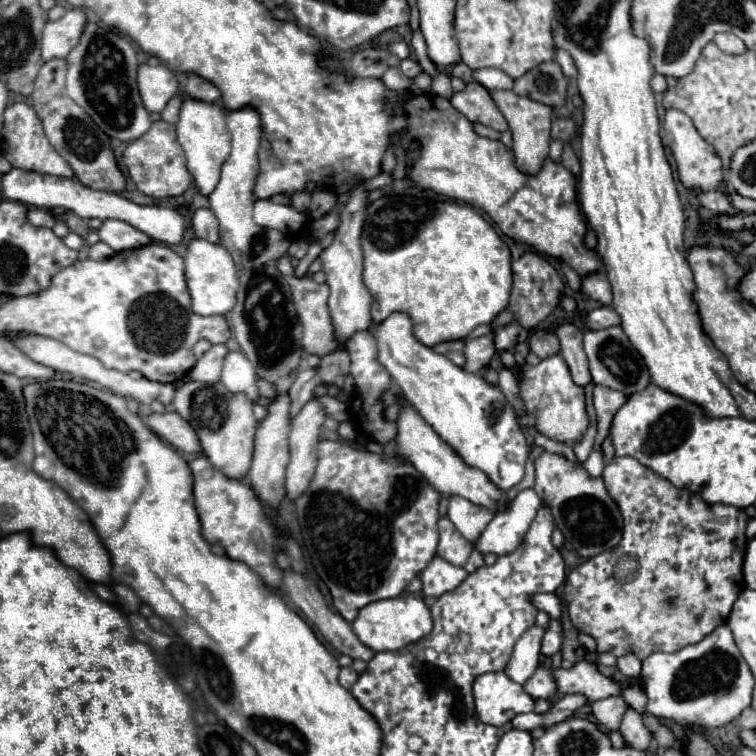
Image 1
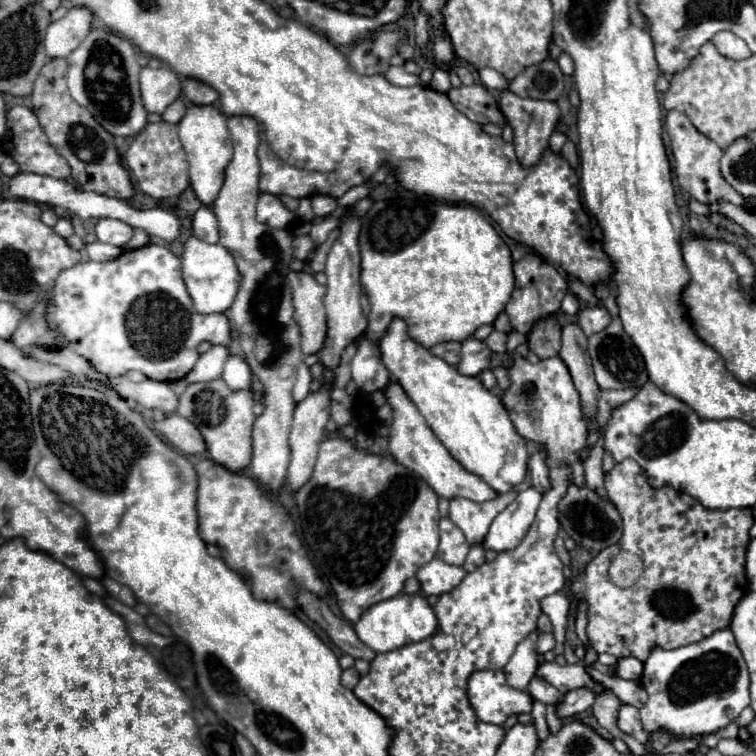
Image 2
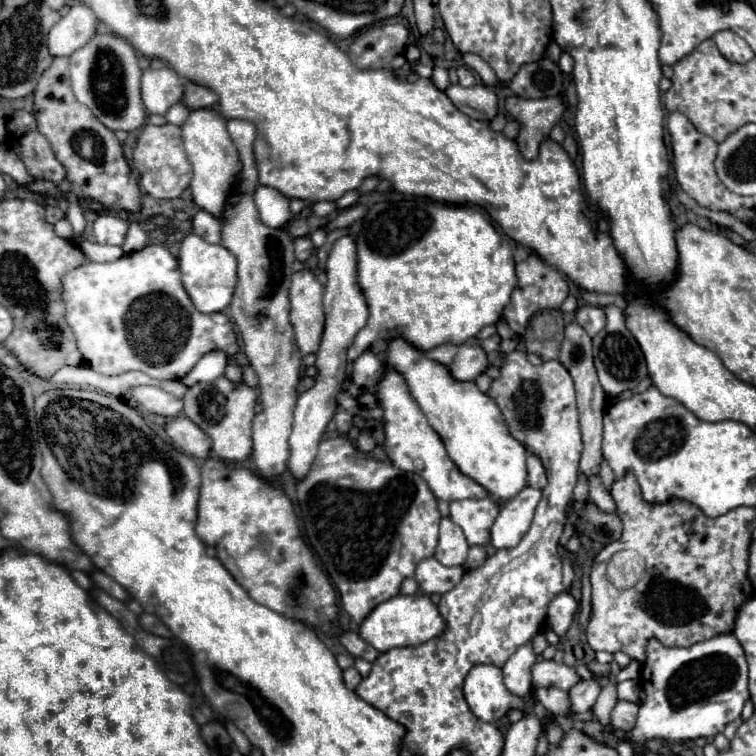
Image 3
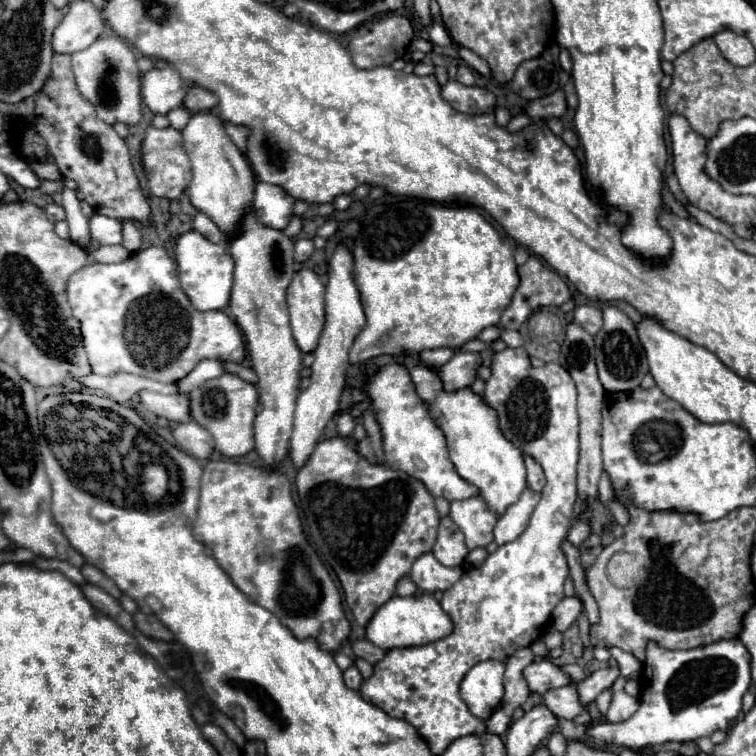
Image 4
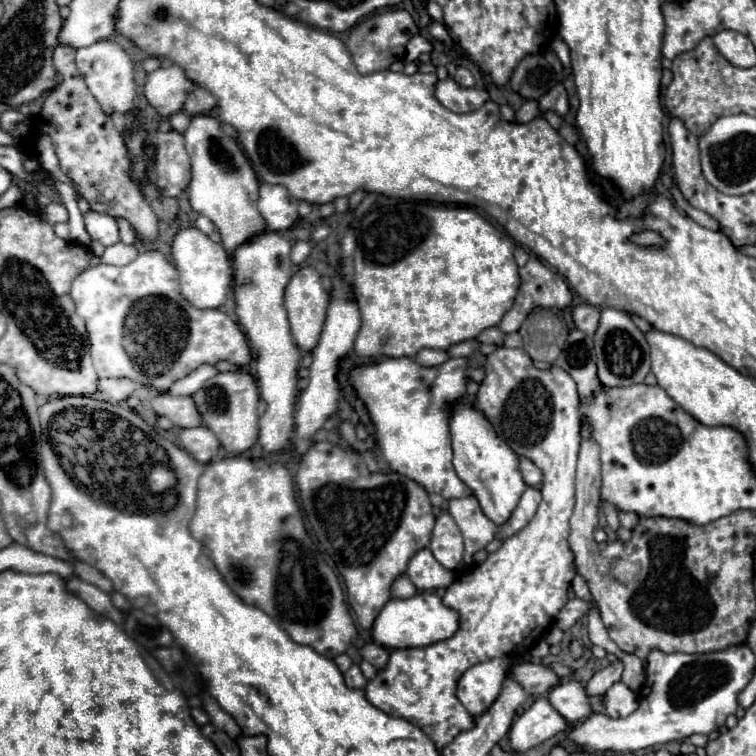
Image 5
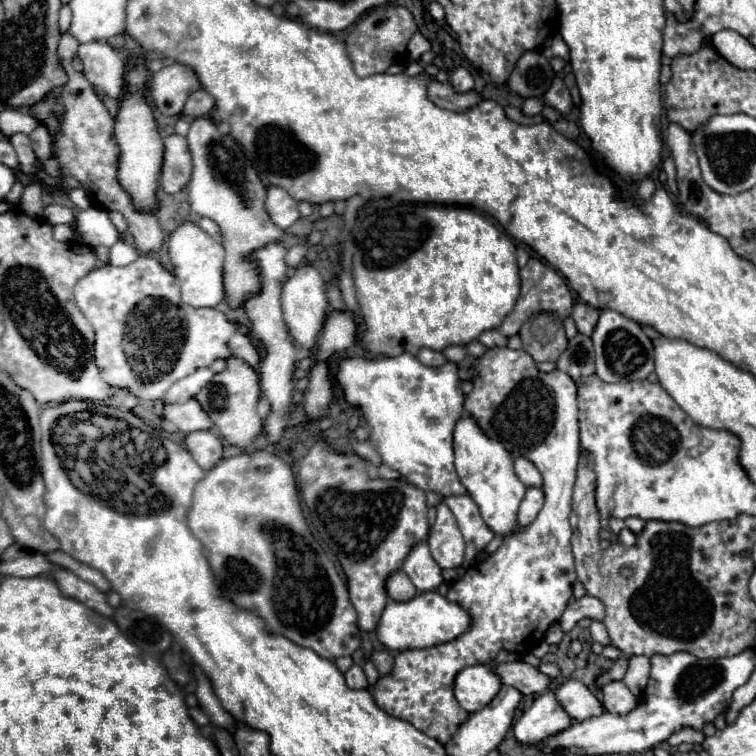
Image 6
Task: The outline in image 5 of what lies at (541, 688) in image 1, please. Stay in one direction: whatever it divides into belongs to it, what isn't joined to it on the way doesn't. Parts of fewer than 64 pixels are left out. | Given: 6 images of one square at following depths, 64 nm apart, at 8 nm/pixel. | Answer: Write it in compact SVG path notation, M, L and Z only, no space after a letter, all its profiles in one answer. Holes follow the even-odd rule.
M578 680L558 684L554 690L550 690L548 700L568 722L578 722L592 714L590 696Z

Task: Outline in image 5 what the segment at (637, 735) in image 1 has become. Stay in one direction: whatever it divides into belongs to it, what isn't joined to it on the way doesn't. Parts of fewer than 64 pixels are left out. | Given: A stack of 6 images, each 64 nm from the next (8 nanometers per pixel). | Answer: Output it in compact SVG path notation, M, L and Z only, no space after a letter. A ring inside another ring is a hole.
M624 682L612 684L606 690L604 700L606 700L606 714L612 718L624 718L638 708L636 694Z

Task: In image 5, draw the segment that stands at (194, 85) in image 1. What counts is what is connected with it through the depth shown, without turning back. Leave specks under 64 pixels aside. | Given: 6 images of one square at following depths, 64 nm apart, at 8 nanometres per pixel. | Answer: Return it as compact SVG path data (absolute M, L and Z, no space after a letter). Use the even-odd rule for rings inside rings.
M196 88L188 94L188 100L184 104L184 112L192 114L192 116L198 116L198 114L208 114L212 108L216 106L216 98L204 90L204 88Z

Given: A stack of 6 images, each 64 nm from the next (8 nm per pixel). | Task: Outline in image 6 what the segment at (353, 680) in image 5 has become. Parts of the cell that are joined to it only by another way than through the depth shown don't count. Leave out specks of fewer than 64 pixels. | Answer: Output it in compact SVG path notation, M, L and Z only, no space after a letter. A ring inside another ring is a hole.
M354 664L344 676L346 676L346 684L348 684L348 688L368 688L366 674L364 674L364 670L362 670L360 666Z

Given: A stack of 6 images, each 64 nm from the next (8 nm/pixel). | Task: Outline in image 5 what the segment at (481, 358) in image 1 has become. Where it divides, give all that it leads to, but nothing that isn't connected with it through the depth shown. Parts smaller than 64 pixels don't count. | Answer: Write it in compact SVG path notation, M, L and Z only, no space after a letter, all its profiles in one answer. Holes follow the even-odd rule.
M386 358L378 364L360 364L350 368L348 380L356 396L366 404L370 420L374 424L374 440L382 458L390 468L414 482L426 492L434 492L450 498L470 496L470 488L456 476L452 466L450 446L450 408L466 396L466 358L450 358L448 362L426 368L416 360Z

